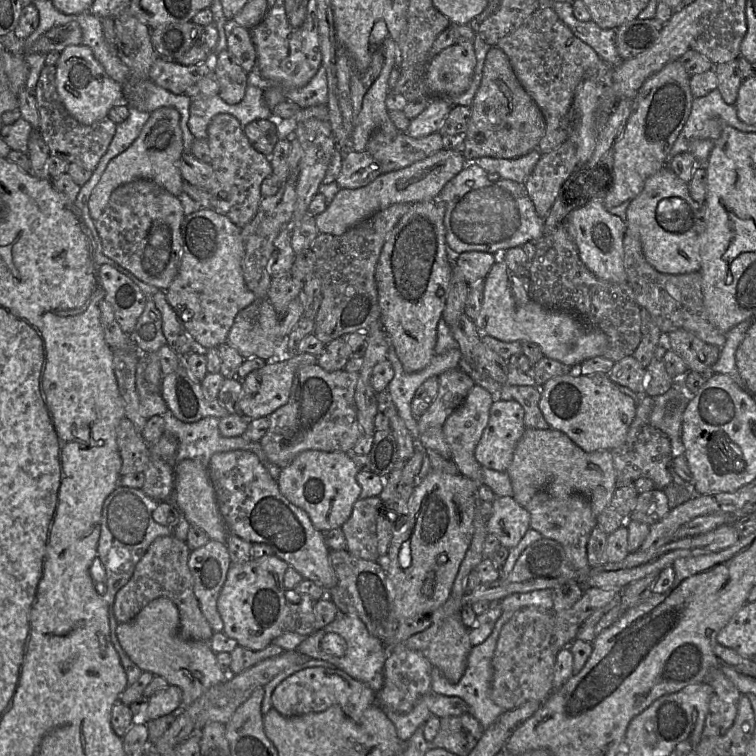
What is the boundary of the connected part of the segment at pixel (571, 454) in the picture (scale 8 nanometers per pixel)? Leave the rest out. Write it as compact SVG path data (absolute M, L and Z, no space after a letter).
M526 428L506 473L511 481L514 500L524 508L541 491L555 498L581 494L588 498L592 512L597 517L610 503L617 488L611 451L586 452L565 433L551 428Z

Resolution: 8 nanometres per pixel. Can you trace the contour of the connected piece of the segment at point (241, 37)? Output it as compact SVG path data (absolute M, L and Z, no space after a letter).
M227 20L224 25L227 50L234 56L236 63L246 72L256 66L256 51L251 40L250 30Z

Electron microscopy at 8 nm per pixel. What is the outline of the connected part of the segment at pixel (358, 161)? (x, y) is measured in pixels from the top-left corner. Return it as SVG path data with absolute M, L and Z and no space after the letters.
M366 150L343 152L341 172L335 181L340 189L364 187L382 174L379 163Z

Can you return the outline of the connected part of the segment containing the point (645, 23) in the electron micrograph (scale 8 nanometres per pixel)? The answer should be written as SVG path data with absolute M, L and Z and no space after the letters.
M636 18L616 29L616 49L623 61L649 49L657 40L664 24L656 18Z

